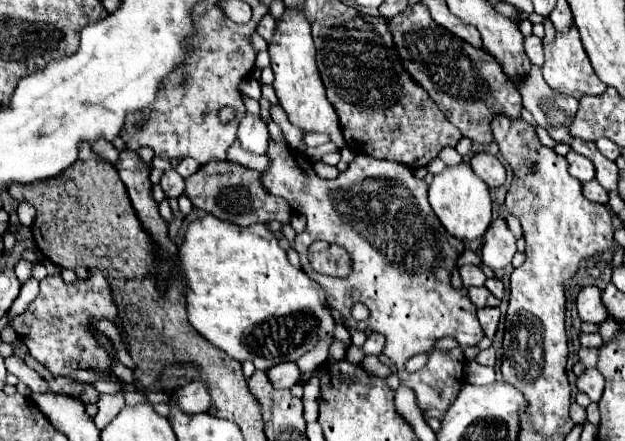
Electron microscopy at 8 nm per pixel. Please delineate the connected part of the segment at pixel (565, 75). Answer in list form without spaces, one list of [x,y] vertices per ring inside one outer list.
[[[575,25],[571,27],[569,33],[557,33],[555,43],[545,45],[545,63],[543,63],[543,77],[549,83],[551,89],[559,91],[559,93],[567,93],[575,99],[581,99],[583,95],[603,95],[603,91],[607,89],[605,83],[599,81],[599,77],[595,75],[589,57],[581,45],[579,33],[575,29]]]

